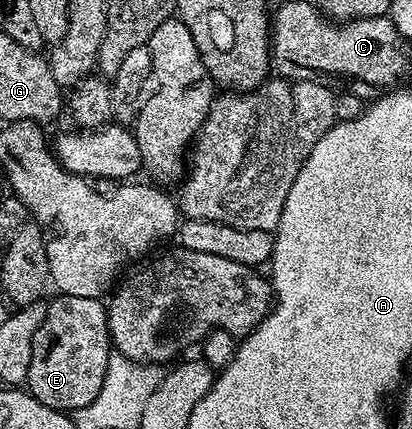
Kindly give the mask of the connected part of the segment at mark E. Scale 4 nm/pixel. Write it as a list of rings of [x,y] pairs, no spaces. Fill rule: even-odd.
[[[58,295],[47,304],[46,314],[32,339],[32,363],[28,363],[28,375],[24,385],[37,401],[53,409],[74,411],[92,403],[104,383],[108,371],[108,359],[112,352],[108,309],[97,297]]]

